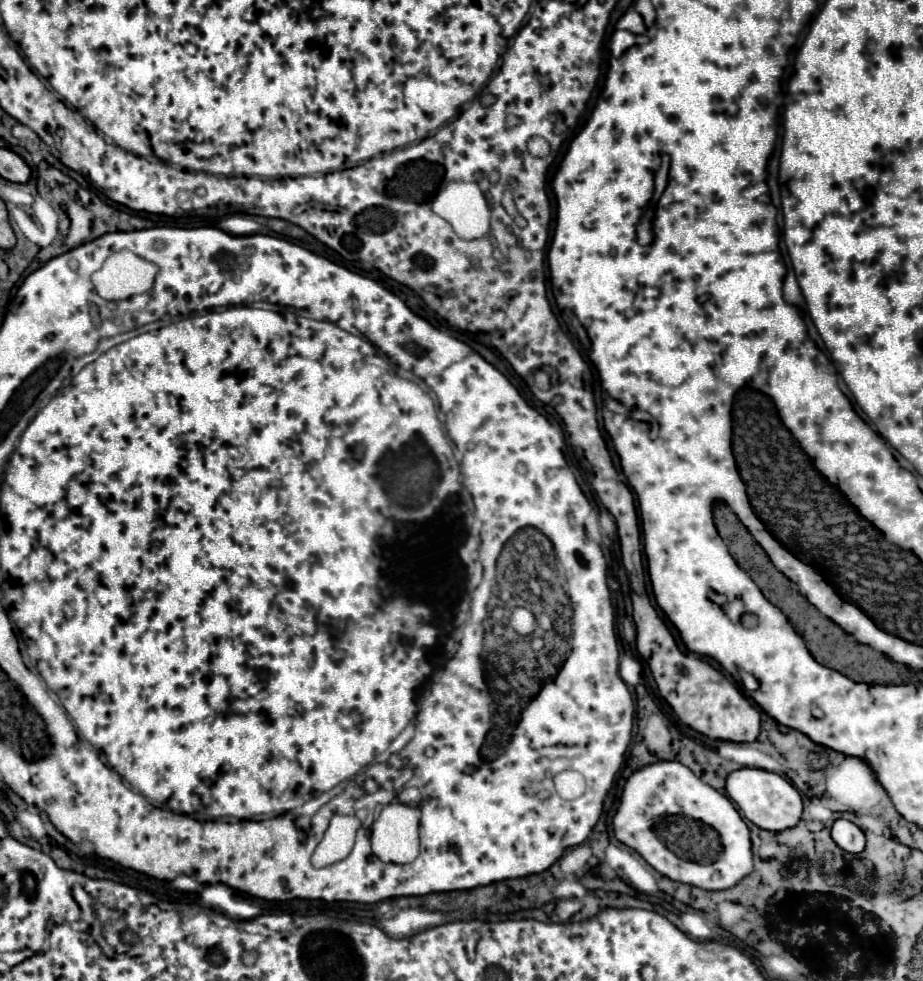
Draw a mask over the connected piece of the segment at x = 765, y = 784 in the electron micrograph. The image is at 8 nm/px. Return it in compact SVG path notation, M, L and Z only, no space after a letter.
M742 768L726 778L728 798L742 810L742 814L764 830L784 830L795 826L801 819L803 802L799 791L786 778L754 768Z

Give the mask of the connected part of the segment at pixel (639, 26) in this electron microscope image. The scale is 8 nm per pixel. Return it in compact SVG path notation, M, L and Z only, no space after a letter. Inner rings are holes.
M629 8L626 11L626 14L618 20L616 28L620 30L628 30L634 34L644 34L646 32L646 26L640 14L633 8Z

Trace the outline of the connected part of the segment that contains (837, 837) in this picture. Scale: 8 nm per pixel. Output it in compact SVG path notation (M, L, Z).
M836 820L832 826L832 838L843 850L851 854L859 854L866 846L866 837L854 822L850 820Z

